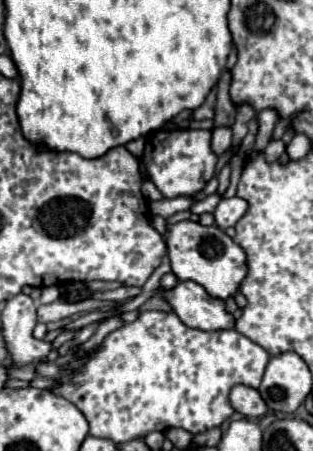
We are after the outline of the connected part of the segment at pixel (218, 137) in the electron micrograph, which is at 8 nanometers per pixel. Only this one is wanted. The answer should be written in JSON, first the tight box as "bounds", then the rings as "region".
{"bounds":[211,126,233,154],"region":[[[219,126],[213,130],[213,138],[211,138],[211,148],[215,154],[223,154],[229,146],[231,146],[231,138],[233,132],[229,126]]]}

